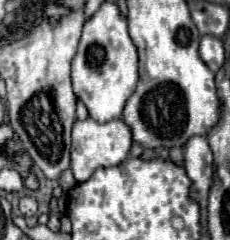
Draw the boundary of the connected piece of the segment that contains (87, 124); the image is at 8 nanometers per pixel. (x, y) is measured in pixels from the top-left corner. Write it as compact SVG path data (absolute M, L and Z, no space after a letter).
M86 118L84 122L76 120L72 128L72 152L70 152L70 168L74 172L76 182L86 182L94 170L118 166L128 158L132 146L132 134L130 128L122 120L110 120L110 122L96 122L92 118Z

